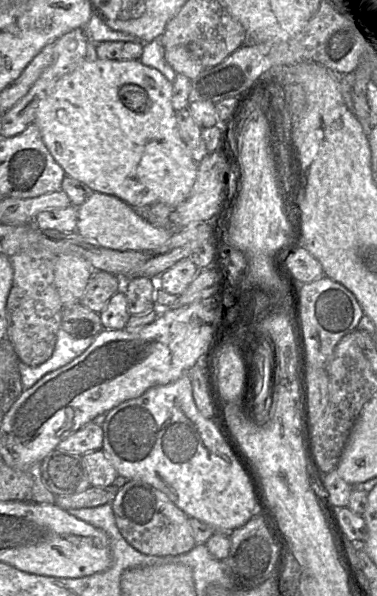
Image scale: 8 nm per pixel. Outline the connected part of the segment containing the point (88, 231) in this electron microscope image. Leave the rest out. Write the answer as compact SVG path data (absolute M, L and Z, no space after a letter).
M93 193L77 211L76 232L88 241L112 250L150 252L165 244L174 231L150 224L133 207L108 194Z

